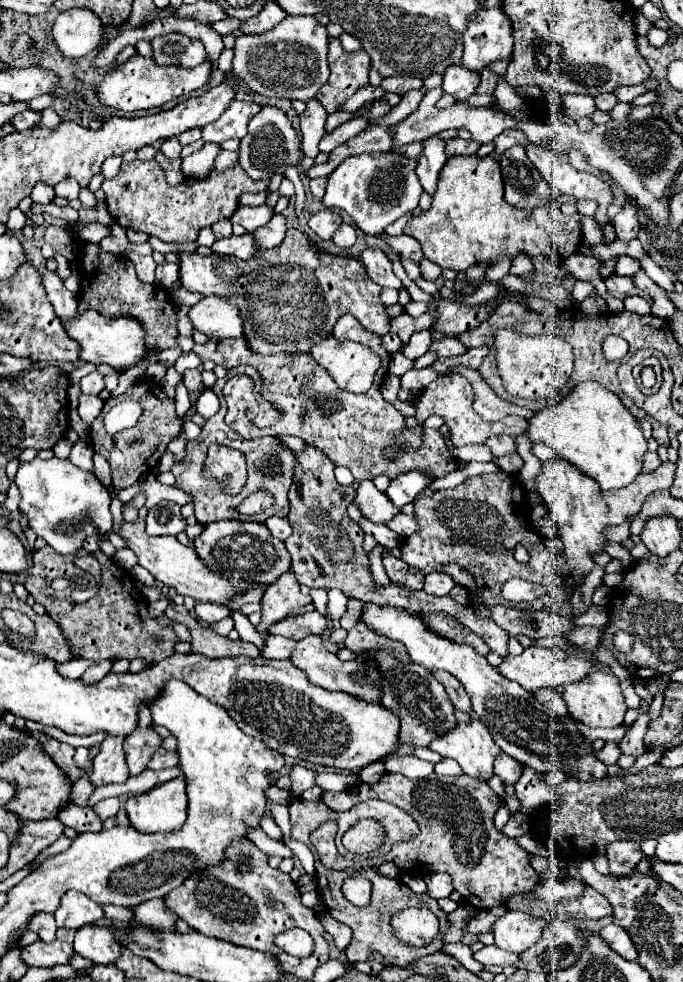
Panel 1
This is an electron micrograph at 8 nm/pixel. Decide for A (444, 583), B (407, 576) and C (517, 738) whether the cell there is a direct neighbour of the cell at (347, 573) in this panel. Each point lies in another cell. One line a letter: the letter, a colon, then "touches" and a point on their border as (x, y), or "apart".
A: touches (434, 594)
B: touches (406, 586)
C: touches (395, 607)

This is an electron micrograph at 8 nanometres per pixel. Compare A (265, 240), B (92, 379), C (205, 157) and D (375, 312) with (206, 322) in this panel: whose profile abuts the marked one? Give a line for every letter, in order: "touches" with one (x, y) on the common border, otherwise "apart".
A: apart
B: apart
C: apart
D: touches (231, 303)

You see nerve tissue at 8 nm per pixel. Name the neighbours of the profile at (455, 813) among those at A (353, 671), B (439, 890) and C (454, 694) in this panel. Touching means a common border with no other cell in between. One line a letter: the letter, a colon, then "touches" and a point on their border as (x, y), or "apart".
A: apart
B: touches (449, 876)
C: apart

